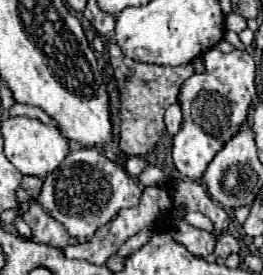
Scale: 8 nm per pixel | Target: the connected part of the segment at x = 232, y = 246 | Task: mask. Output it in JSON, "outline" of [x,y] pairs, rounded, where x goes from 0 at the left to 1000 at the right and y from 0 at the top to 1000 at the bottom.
{"outline":[[[829,851],[829,887],[821,887],[821,931],[837,938],[867,938],[882,916],[905,916],[905,873],[875,851]]]}

